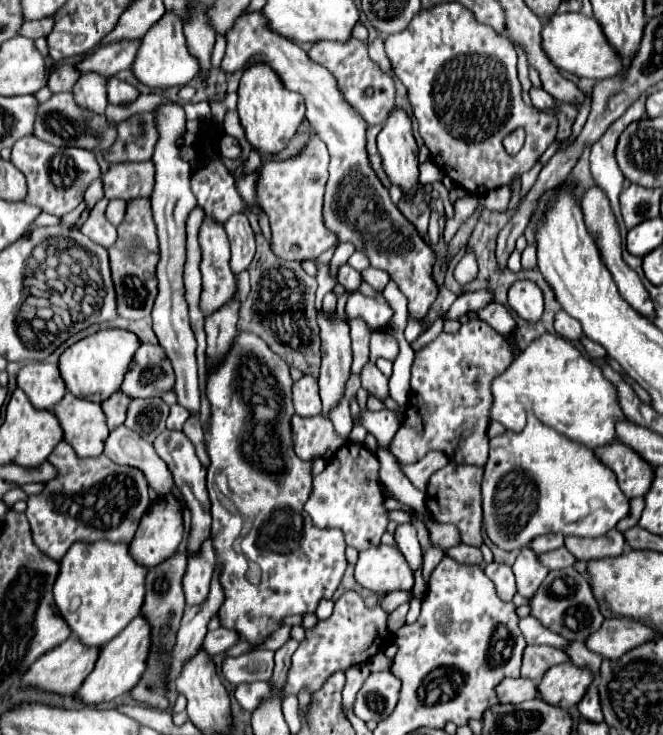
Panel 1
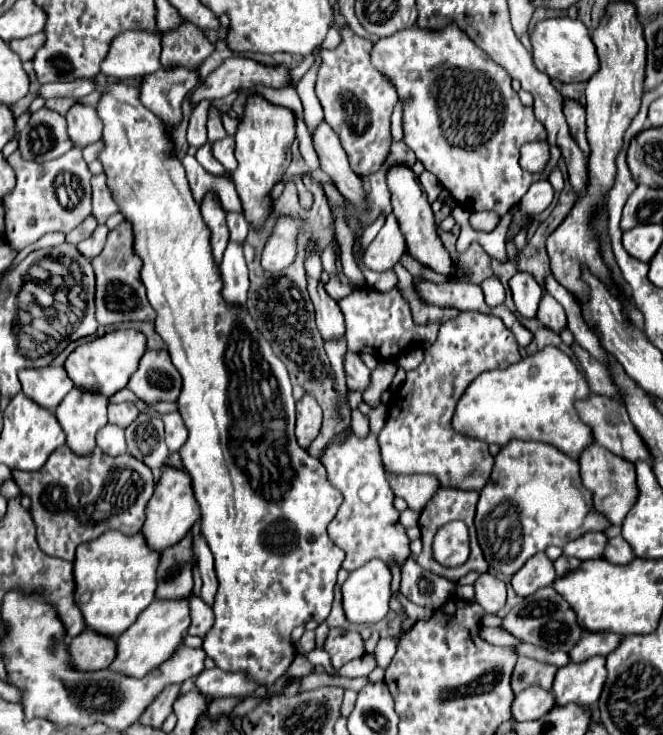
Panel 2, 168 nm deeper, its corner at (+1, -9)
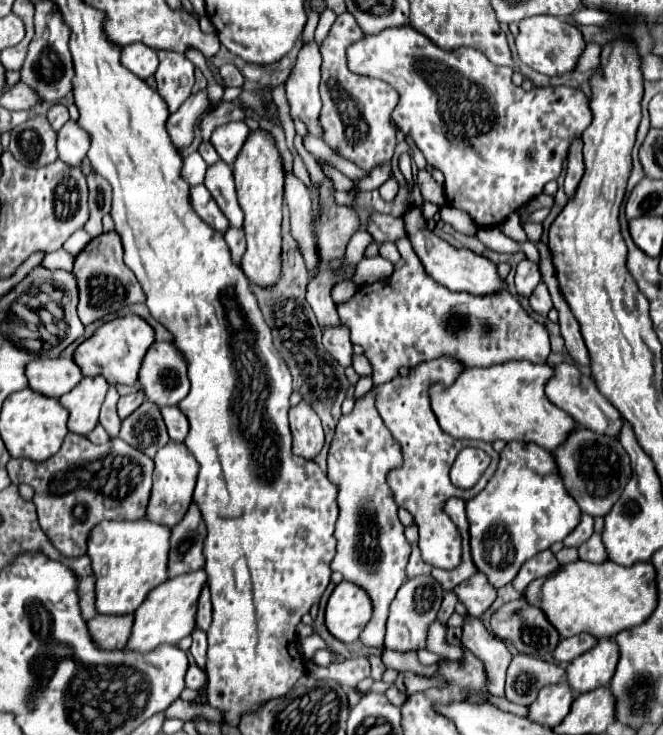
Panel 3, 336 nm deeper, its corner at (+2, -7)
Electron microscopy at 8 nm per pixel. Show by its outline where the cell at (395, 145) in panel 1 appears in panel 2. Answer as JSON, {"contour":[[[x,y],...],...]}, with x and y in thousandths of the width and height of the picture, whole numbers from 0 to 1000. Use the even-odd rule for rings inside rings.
{"contour":[[[594,222],[585,235],[582,235],[582,246],[585,246],[585,257],[591,263],[591,282],[594,282],[594,293],[603,303],[606,320],[612,325],[615,341],[618,347],[633,355],[637,361],[649,363],[658,371],[670,371],[670,374],[682,374],[685,363],[679,355],[676,341],[670,339],[661,317],[658,317],[658,303],[655,303],[655,290],[649,284],[649,276],[643,271],[640,257],[630,249],[630,241],[624,238],[624,233],[612,224],[612,222]]]}

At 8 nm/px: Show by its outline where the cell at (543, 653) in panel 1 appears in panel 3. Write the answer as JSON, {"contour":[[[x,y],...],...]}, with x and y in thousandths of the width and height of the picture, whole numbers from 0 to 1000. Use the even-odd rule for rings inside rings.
{"contour":[[[777,891],[765,913],[762,948],[771,956],[801,959],[816,935],[828,929],[843,929],[852,913],[840,902],[825,902],[798,891]]]}

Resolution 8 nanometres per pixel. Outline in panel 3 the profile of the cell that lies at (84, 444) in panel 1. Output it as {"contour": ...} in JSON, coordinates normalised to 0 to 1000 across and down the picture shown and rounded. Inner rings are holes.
{"contour":[[[125,513],[104,535],[89,546],[104,559],[104,586],[116,592],[131,592],[143,584],[149,570],[149,556],[161,537],[164,521],[149,513]]]}

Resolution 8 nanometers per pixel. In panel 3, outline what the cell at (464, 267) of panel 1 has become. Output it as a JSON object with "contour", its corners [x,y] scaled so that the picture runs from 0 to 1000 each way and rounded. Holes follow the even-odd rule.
{"contour":[[[591,328],[576,331],[575,336],[572,337],[572,346],[575,350],[590,355],[593,359],[600,356],[597,355],[600,350],[602,352],[605,351],[599,337],[596,336],[596,331]]]}

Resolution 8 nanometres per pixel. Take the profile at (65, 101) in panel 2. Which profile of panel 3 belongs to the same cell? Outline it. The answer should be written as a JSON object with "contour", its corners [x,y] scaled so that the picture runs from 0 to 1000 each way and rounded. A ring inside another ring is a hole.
{"contour":[[[92,140],[77,143],[77,148],[74,148],[74,154],[71,154],[71,162],[74,162],[74,167],[77,167],[80,178],[89,178],[89,176],[104,165],[101,146],[98,146],[98,143],[92,143]]]}

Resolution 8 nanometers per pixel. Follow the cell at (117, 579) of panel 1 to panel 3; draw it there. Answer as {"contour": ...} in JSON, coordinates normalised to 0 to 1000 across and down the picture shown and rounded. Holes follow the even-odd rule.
{"contour":[[[225,706],[210,709],[155,709],[134,728],[131,755],[140,763],[146,785],[146,834],[192,837],[216,820],[222,807],[252,788],[258,720]]]}

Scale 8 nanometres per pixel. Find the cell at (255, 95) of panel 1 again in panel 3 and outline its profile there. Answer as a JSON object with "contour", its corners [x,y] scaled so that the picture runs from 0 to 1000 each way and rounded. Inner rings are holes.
{"contour":[[[397,176],[379,178],[357,219],[351,224],[357,273],[370,290],[367,312],[373,320],[373,341],[363,366],[373,380],[391,390],[412,390],[424,377],[424,298],[427,298],[427,219],[412,186]]]}

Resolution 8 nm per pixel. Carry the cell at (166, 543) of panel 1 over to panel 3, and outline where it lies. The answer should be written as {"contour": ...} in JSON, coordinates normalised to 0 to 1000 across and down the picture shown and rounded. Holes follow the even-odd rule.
{"contour":[[[255,600],[249,608],[243,608],[240,616],[234,619],[231,668],[228,668],[228,682],[225,682],[225,690],[222,690],[222,701],[219,703],[228,706],[228,709],[234,709],[234,712],[240,712],[240,714],[264,717],[264,712],[270,712],[276,706],[276,701],[282,698],[285,684],[291,679],[297,641],[300,641],[300,630],[282,614],[279,603]]]}

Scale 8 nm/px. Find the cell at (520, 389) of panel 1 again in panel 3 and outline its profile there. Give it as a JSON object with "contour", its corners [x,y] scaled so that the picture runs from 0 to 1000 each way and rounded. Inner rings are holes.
{"contour":[[[801,491],[698,499],[680,527],[668,529],[665,521],[647,527],[650,554],[665,584],[686,597],[719,597],[735,603],[744,603],[747,597],[798,600],[834,614],[867,584],[867,573],[822,540],[822,521],[831,510],[834,502],[828,497],[810,497]]]}

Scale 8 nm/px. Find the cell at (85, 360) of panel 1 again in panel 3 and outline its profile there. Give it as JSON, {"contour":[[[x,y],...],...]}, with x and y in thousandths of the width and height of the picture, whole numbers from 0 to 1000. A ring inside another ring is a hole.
{"contour":[[[195,426],[164,439],[155,439],[131,464],[125,464],[113,478],[113,494],[122,499],[125,510],[155,510],[167,524],[201,524],[207,518],[213,491],[231,464],[231,445],[210,429]]]}

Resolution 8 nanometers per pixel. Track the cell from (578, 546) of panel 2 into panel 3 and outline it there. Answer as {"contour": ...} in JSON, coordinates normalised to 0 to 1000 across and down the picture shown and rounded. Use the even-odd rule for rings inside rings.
{"contour":[[[879,698],[873,714],[849,733],[849,739],[852,739],[855,744],[873,744],[879,736],[885,736],[885,733],[891,731],[891,725],[894,725],[894,703]]]}

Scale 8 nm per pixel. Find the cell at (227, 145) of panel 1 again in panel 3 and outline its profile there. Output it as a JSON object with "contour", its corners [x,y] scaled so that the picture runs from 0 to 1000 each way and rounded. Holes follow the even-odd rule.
{"contour":[[[348,165],[348,167],[339,167],[339,170],[330,170],[321,184],[318,184],[318,195],[324,197],[330,214],[345,224],[351,227],[351,219],[357,214],[357,208],[363,205],[370,189],[376,186],[379,176],[373,173],[370,165]]]}

